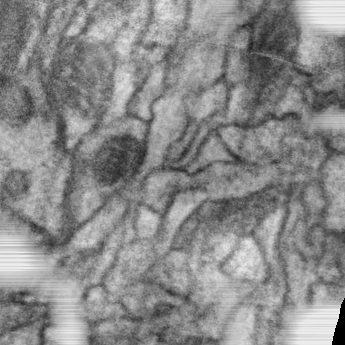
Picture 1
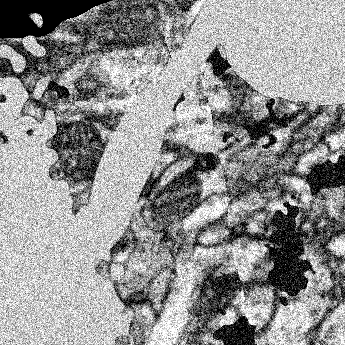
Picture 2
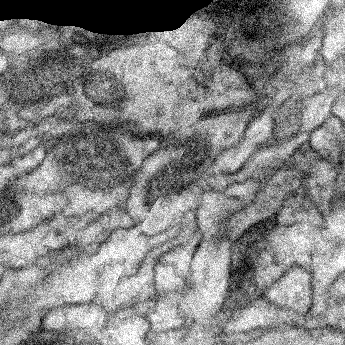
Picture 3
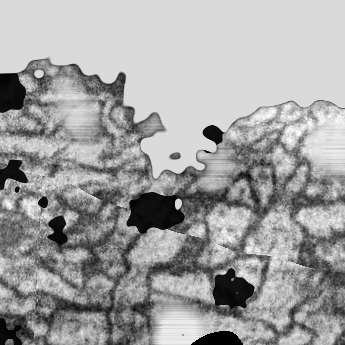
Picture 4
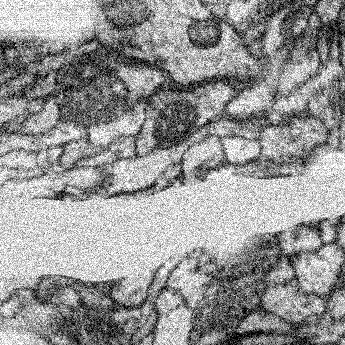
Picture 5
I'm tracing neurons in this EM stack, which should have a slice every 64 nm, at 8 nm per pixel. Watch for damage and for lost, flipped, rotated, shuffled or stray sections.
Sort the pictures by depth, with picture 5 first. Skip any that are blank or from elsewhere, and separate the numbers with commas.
5, 1, 3, 4, 2

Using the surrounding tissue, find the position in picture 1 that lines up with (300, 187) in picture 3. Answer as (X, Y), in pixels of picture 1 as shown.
(145, 274)

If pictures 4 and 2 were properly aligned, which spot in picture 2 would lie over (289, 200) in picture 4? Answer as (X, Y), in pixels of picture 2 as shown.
(320, 230)

